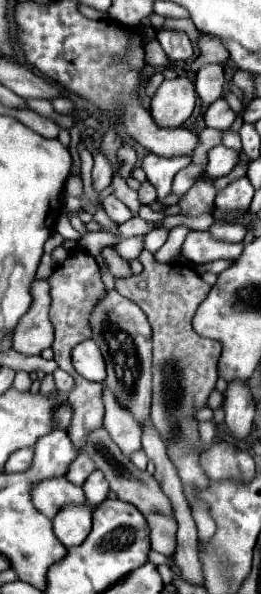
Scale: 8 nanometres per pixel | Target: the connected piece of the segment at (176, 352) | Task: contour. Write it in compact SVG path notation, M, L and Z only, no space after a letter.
M142 251L140 263L144 271L140 275L130 275L116 279L116 291L132 299L148 317L154 331L154 395L152 413L154 425L158 427L162 439L170 435L174 419L182 415L194 415L200 407L206 407L208 395L218 379L216 363L220 359L220 343L200 337L192 329L192 317L198 305L210 293L210 285L184 263L162 265L154 259L150 251Z

